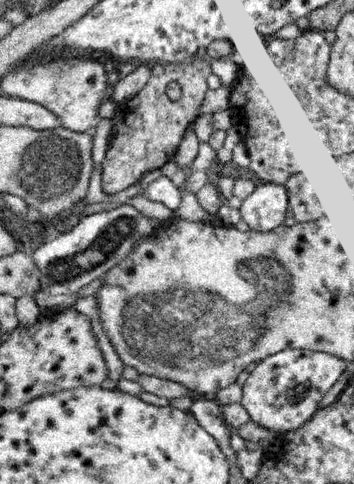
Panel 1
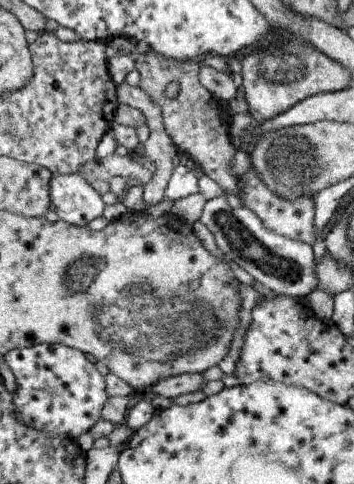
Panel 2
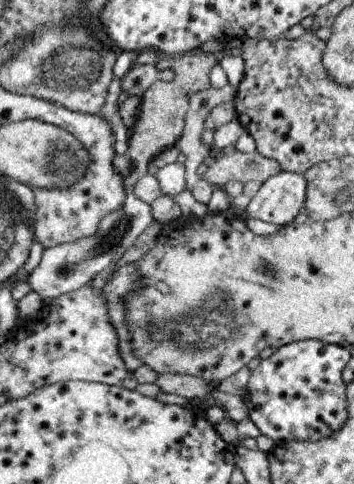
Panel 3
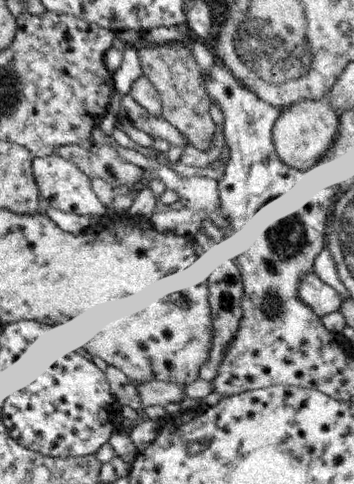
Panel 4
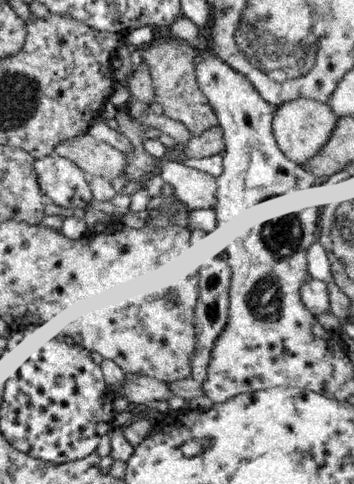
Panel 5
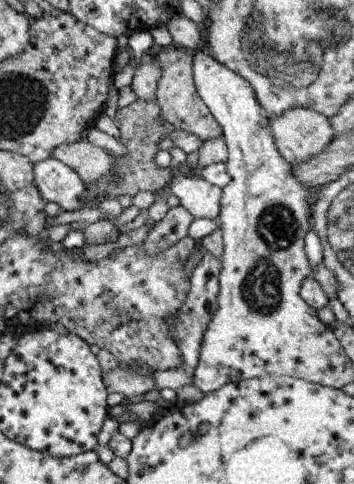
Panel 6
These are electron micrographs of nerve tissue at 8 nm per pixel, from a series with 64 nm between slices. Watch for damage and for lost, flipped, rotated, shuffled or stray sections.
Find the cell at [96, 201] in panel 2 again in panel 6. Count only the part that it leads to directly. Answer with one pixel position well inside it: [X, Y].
[57, 183]

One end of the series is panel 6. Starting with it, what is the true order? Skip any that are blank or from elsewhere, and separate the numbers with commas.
6, 5, 4, 3, 2, 1

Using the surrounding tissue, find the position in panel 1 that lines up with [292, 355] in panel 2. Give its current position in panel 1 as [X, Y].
[55, 358]

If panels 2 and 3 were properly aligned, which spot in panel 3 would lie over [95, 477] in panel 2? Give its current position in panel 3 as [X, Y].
[258, 477]

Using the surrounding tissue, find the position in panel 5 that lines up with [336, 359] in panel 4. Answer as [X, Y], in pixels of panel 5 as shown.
[333, 358]

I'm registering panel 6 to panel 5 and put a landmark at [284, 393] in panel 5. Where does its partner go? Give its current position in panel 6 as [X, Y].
[279, 382]

